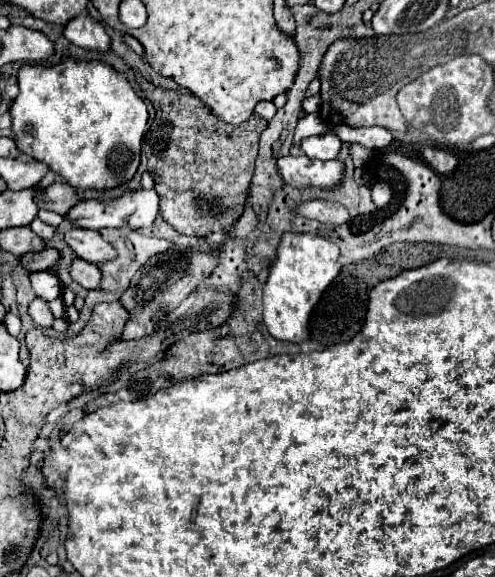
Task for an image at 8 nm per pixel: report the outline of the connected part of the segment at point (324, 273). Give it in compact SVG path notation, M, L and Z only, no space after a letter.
M285 233L279 247L277 259L269 269L267 283L263 287L263 321L269 333L279 341L301 343L309 335L309 319L313 307L319 303L323 291L339 275L339 247L319 235L311 233Z

